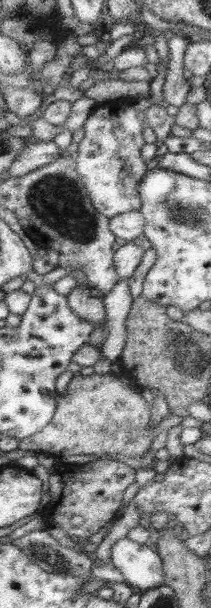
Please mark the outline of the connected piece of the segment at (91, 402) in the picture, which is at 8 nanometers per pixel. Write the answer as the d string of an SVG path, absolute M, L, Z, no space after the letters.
M113 372L78 375L72 377L64 393L56 397L50 422L40 432L20 440L18 450L47 453L56 459L74 457L74 454L93 454L96 458L124 454L140 458L156 434L166 432L183 420L169 412L157 424L149 424L149 412L140 390L129 385L120 375Z

